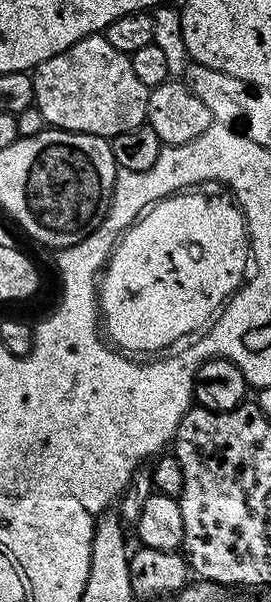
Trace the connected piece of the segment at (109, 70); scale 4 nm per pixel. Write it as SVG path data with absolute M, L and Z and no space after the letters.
M96 35L34 70L35 105L50 128L114 139L148 124L151 90L137 79L131 57Z

